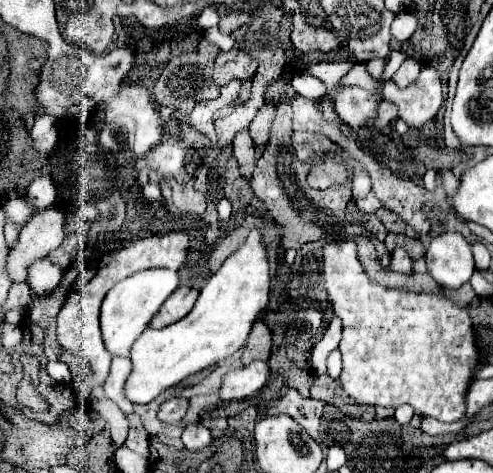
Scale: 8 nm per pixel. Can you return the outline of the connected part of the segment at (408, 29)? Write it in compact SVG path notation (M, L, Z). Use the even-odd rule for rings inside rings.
M401 11L401 13L395 15L395 21L391 25L391 35L393 35L395 41L403 43L403 41L407 41L413 35L415 27L417 27L417 19L411 13Z

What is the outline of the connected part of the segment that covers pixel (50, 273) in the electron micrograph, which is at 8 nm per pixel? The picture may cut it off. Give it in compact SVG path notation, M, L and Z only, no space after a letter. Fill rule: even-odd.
M39 257L27 271L27 285L33 287L35 295L49 295L61 281L63 271L57 269L49 257Z

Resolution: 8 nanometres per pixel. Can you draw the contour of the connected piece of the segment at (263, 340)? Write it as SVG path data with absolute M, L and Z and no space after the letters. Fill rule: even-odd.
M259 319L259 321L255 321L255 325L253 325L253 329L251 329L247 347L245 347L245 351L243 351L243 363L249 365L249 363L255 361L255 359L267 361L269 355L271 355L271 331L269 331L269 327Z

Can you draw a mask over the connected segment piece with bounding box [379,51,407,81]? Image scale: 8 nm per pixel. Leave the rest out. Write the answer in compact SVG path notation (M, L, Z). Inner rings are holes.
M393 51L393 53L389 55L389 63L385 65L385 69L383 69L379 81L389 81L389 79L393 77L393 73L399 69L399 65L401 65L405 59L407 59L405 53L401 53L401 51Z

